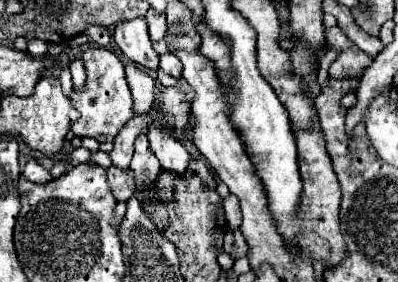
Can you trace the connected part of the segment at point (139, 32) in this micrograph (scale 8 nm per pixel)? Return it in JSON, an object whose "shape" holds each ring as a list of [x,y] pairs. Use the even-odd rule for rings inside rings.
{"shape":[[[144,17],[116,25],[114,41],[122,51],[122,55],[134,61],[136,65],[150,71],[158,69],[158,53],[152,49],[152,41]]]}

